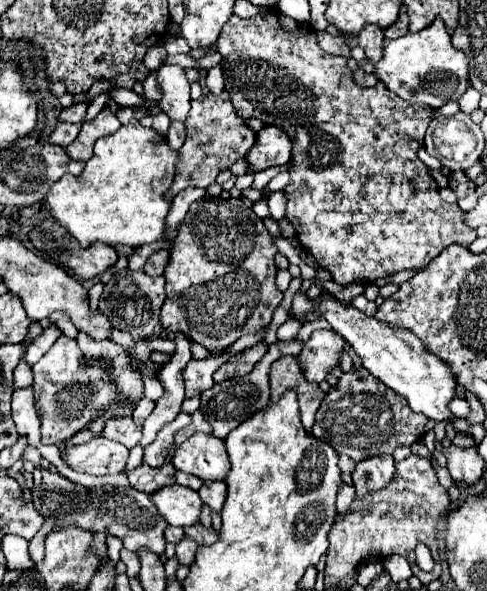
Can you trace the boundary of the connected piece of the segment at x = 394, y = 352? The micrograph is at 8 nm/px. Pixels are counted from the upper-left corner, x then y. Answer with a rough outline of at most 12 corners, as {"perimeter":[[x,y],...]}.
{"perimeter":[[331,295],[293,299],[325,317],[363,367],[433,421],[455,419],[453,371],[405,329]]}

